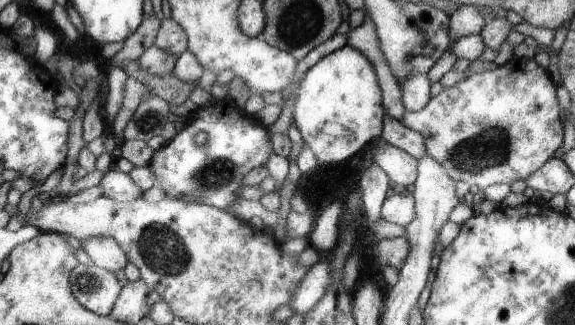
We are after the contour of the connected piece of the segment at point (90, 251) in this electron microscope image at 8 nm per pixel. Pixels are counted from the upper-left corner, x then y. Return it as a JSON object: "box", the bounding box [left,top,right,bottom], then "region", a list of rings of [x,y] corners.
{"box":[82,236,129,272],"region":[[[97,236],[86,238],[86,240],[82,239],[82,246],[96,266],[110,272],[122,271],[129,262],[126,253],[113,238]]]}

